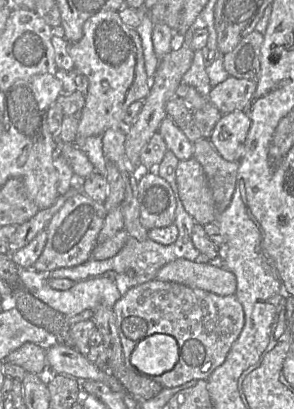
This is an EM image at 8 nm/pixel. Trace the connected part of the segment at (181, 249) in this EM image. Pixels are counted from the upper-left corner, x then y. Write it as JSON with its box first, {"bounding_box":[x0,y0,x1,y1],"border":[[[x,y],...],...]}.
{"bounding_box":[47,150,200,295],"border":[[[167,150],[163,160],[152,173],[157,173],[165,179],[171,186],[175,200],[176,212],[174,223],[178,228],[178,237],[176,241],[170,245],[162,245],[150,239],[139,241],[132,236],[129,236],[124,247],[114,256],[106,260],[95,260],[90,258],[86,262],[74,266],[55,269],[47,274],[47,278],[66,278],[74,282],[79,282],[93,277],[100,277],[107,271],[117,273],[115,283],[121,295],[124,295],[130,288],[156,279],[157,272],[167,263],[177,259],[187,259],[194,261],[200,254],[192,242],[192,229],[196,222],[185,210],[176,183],[176,169],[180,160],[170,151]]]}

